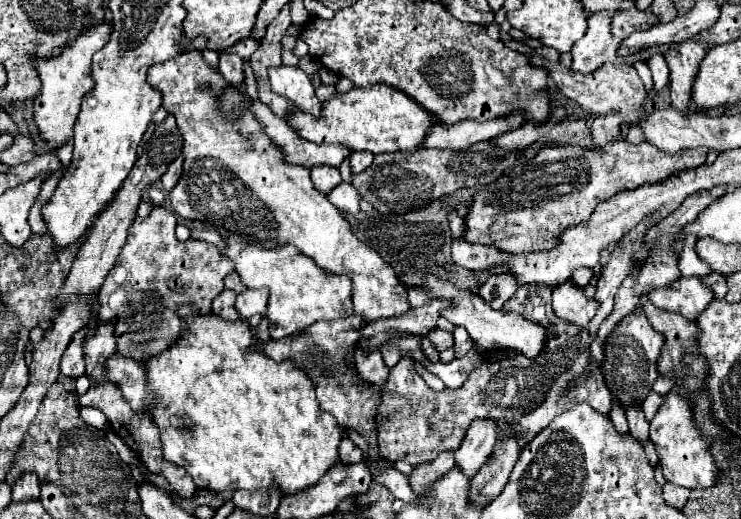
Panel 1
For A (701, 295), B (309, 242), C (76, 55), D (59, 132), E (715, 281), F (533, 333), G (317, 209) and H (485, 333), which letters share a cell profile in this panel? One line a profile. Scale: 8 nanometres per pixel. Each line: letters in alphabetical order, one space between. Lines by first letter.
A
B G
C D
E
F H

